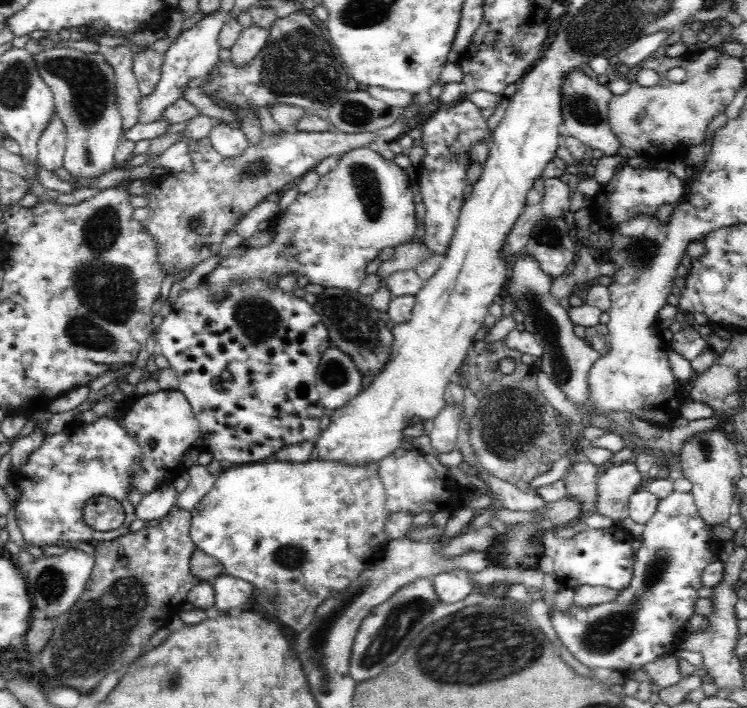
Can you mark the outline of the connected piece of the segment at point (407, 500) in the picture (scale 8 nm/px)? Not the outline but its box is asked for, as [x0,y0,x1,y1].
[378,448,473,514]

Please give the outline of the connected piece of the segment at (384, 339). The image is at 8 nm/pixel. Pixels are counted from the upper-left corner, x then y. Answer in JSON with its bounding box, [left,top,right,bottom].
[314,288,393,375]

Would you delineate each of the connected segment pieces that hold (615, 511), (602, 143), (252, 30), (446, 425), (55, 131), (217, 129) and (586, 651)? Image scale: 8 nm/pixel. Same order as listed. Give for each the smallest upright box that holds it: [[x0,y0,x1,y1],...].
[[597,461,642,523],[561,71,621,157],[230,24,269,67],[429,405,462,454],[37,110,66,174],[209,120,248,158],[548,491,723,674]]

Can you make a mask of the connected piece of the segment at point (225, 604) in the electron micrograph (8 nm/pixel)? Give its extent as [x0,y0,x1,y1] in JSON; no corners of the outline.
[212,575,254,612]

